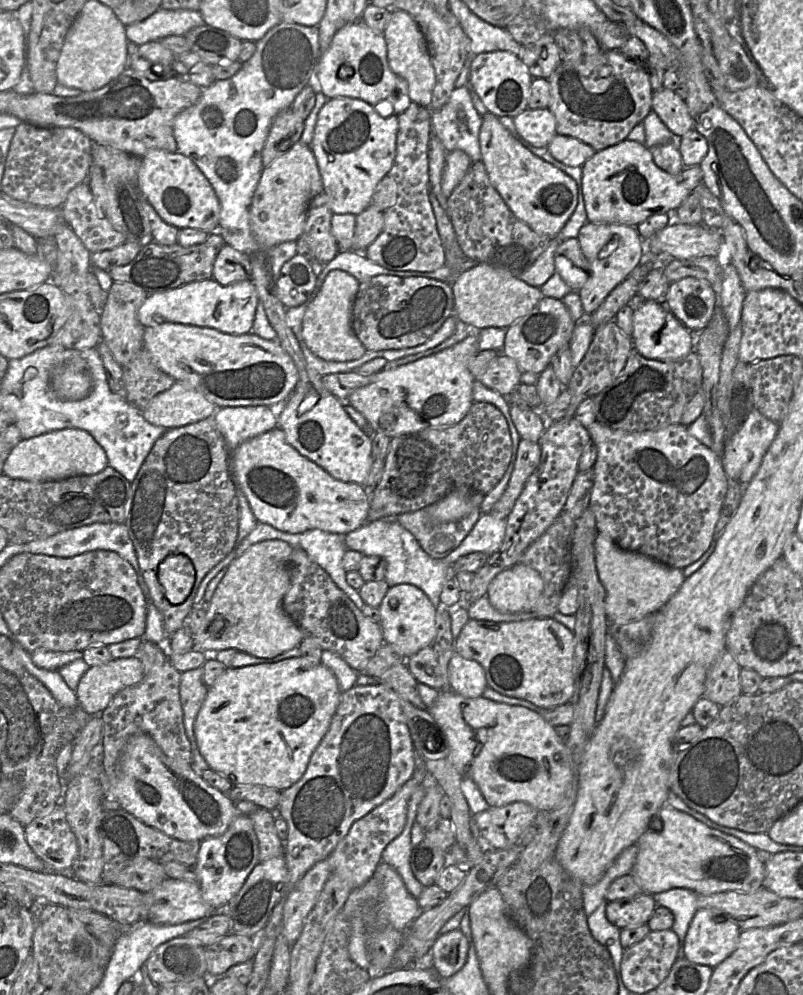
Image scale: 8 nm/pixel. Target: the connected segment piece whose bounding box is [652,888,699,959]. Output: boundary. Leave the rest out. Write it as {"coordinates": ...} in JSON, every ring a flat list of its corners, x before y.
{"coordinates":[[673,888,652,895,658,906,665,907,674,916,672,931,679,939,677,959,684,958,684,939,695,913,699,910,695,892,684,888]]}

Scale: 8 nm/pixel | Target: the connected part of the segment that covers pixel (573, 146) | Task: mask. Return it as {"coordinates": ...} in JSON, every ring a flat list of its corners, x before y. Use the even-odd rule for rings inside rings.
{"coordinates":[[560,134,553,137,547,148,556,160,571,167,583,166,596,152,590,145]]}

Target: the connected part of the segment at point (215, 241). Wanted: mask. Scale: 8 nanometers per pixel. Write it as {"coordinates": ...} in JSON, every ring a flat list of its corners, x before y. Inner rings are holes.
{"coordinates":[[210,233,204,242,188,247,178,243,161,245,152,242,143,246,131,262,110,269,108,274,115,282,134,284,147,295,164,292,193,281,213,279,215,259,225,244,223,237,217,233]]}

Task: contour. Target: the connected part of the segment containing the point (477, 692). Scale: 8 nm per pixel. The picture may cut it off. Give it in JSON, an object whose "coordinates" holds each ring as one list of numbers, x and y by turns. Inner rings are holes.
{"coordinates":[[454,652,448,665,448,687,465,698,482,696,488,687,482,666]]}

